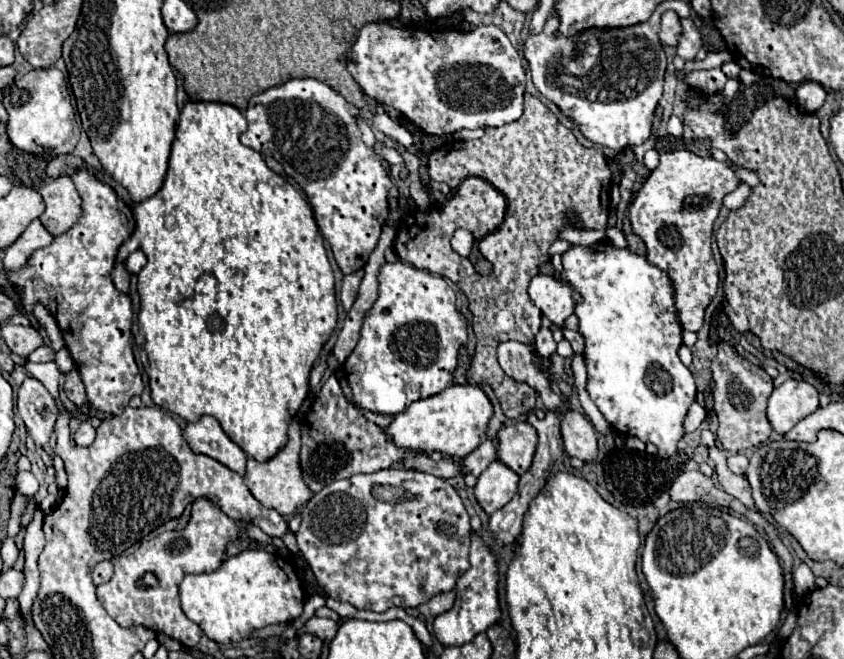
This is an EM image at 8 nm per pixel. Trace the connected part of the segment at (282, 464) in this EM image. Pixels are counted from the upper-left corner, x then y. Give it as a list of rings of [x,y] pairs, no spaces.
[[[294,419],[288,429],[288,443],[286,447],[272,459],[258,463],[256,459],[248,457],[248,467],[246,467],[246,477],[244,477],[248,489],[252,495],[262,503],[272,509],[276,509],[282,517],[292,515],[298,507],[302,507],[310,497],[312,491],[302,479],[302,469],[300,469],[300,423]]]

